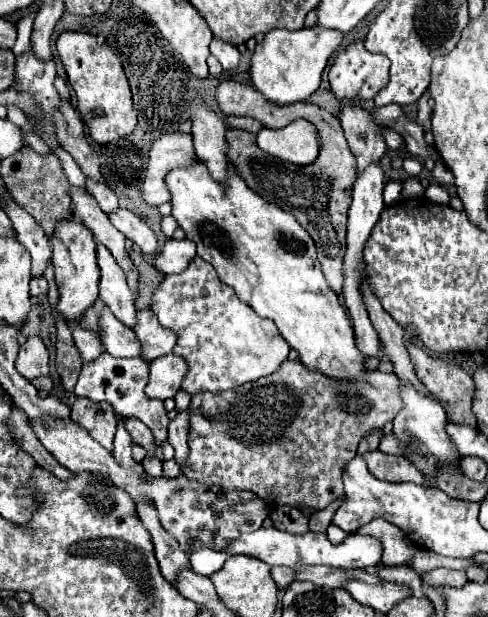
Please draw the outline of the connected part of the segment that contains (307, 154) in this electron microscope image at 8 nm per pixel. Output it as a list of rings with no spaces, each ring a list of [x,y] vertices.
[[[296,119],[282,129],[264,127],[258,133],[258,147],[268,155],[278,157],[280,161],[310,165],[318,157],[320,141],[318,131],[310,121]]]

